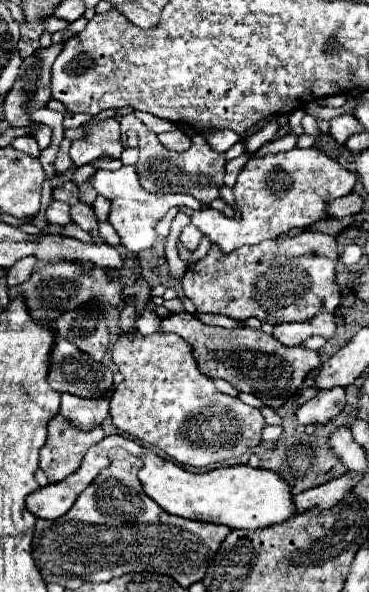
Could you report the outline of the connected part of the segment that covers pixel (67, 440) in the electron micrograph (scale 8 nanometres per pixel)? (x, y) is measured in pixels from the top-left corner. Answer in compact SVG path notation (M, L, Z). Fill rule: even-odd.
M61 415L49 421L47 441L39 455L39 467L49 477L49 483L59 483L75 473L87 449L105 437L101 427L93 431L79 431Z

